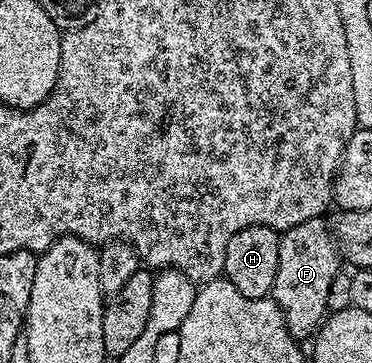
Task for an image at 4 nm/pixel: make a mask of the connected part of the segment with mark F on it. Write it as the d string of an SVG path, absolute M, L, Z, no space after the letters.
M320 217L301 221L301 225L293 225L279 236L277 281L270 298L281 309L288 333L300 341L310 340L323 326L328 314L329 285L333 285L333 281L341 274L341 252L332 228L325 220Z

